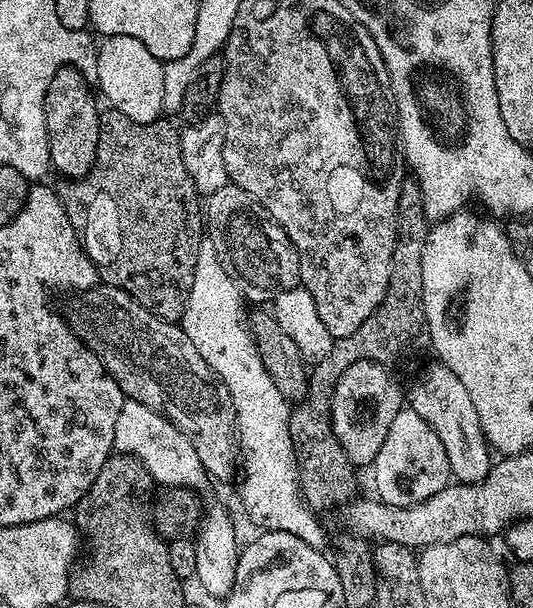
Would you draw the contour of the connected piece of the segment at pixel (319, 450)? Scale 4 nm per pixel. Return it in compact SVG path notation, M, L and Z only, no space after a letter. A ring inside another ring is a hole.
M406 177L402 180L400 201L396 213L398 236L392 249L390 262L390 280L384 293L384 301L352 333L343 339L336 339L328 357L323 363L313 364L309 372L307 395L291 410L290 436L294 442L294 455L298 458L298 486L307 507L315 513L340 509L359 494L358 479L354 476L356 464L344 453L344 445L336 441L336 433L330 428L330 410L334 387L340 381L344 369L361 359L370 359L373 363L391 365L418 338L423 338L426 325L424 313L424 241L428 237L432 223L424 213L424 193L420 193L418 179Z

